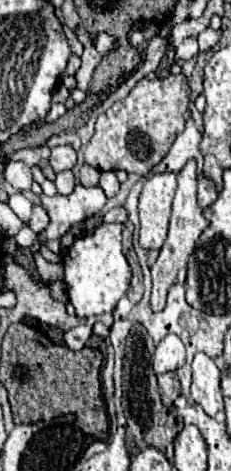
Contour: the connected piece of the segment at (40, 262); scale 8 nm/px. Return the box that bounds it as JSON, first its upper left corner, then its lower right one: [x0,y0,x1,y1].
[33,252,63,282]

